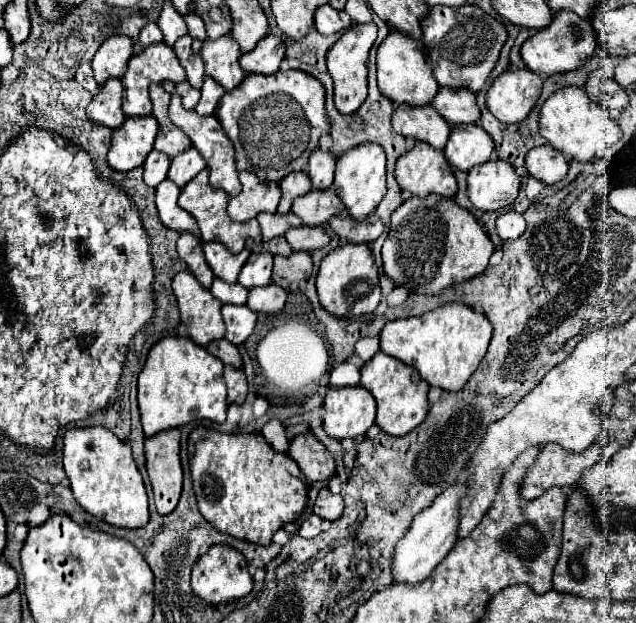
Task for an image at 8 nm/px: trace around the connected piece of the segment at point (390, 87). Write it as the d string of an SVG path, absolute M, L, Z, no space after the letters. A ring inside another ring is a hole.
M390 32L376 52L378 70L378 90L382 96L390 98L394 104L426 106L438 92L438 82L432 74L432 66L424 54L422 40L412 40L402 32Z

